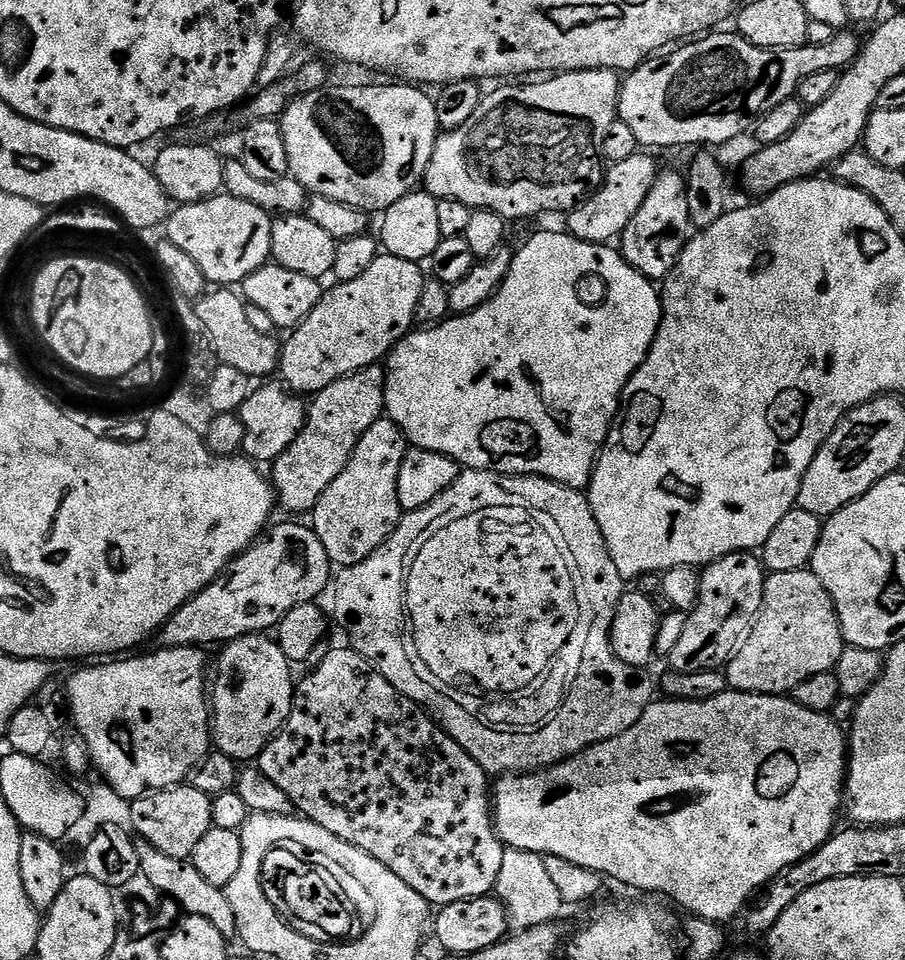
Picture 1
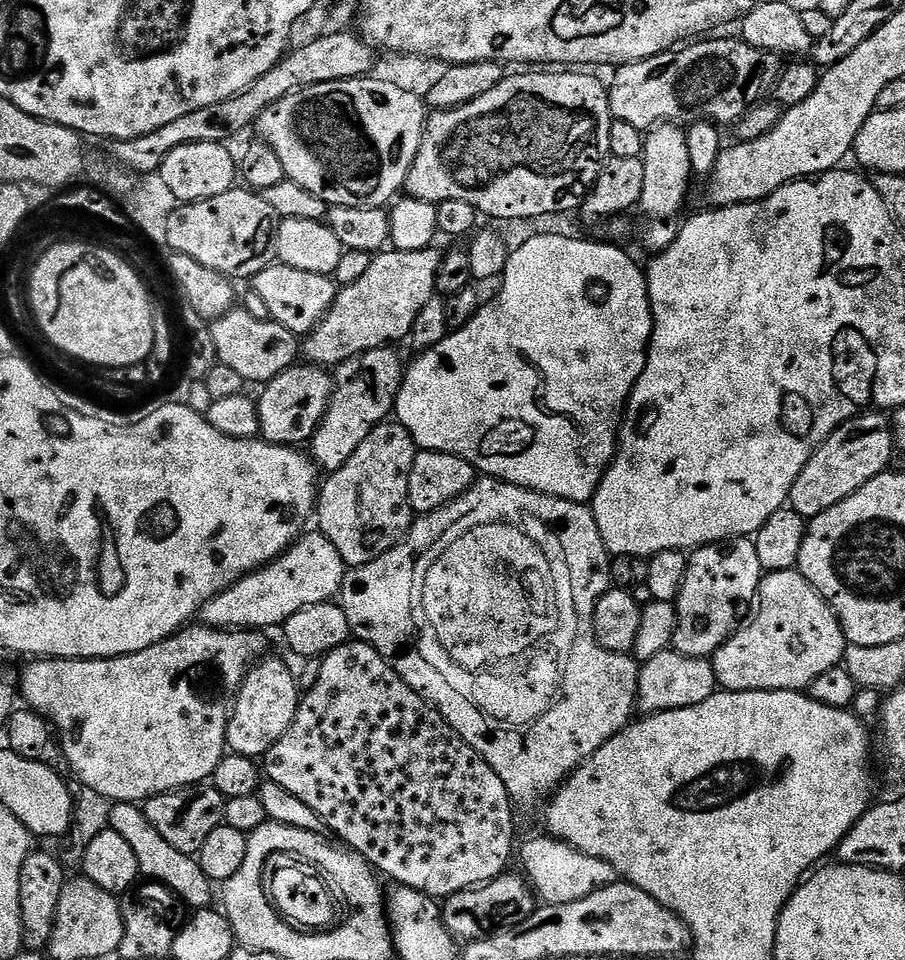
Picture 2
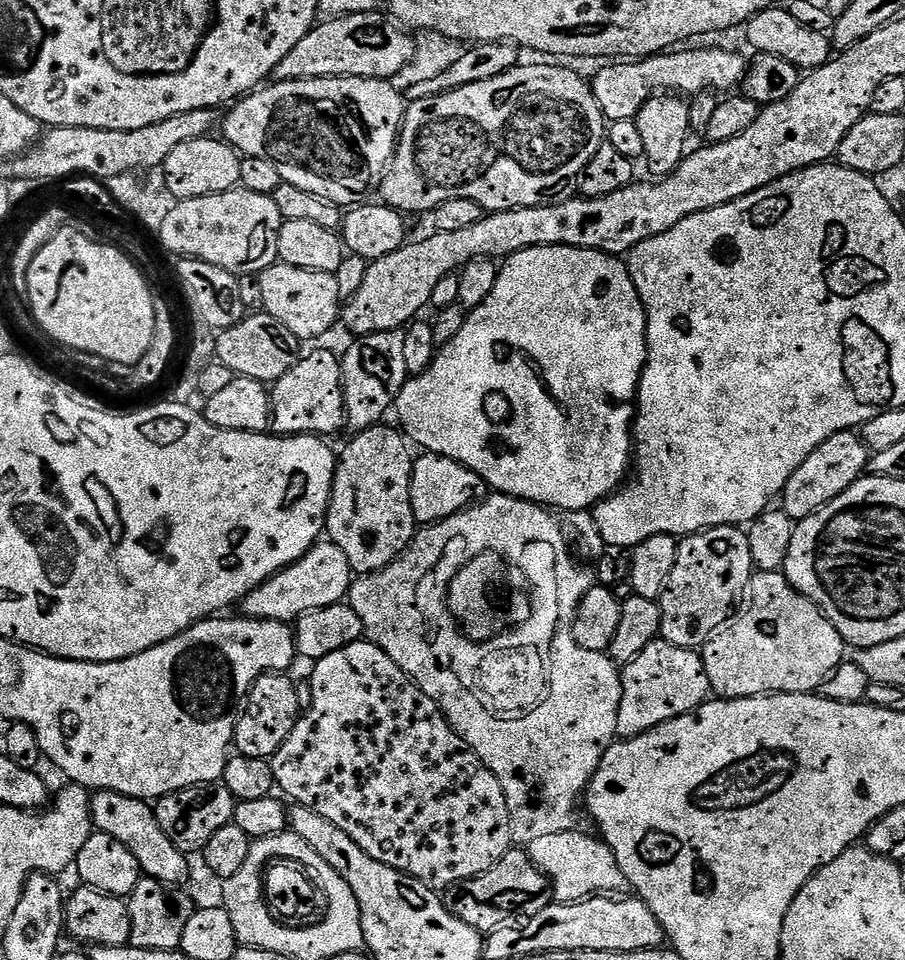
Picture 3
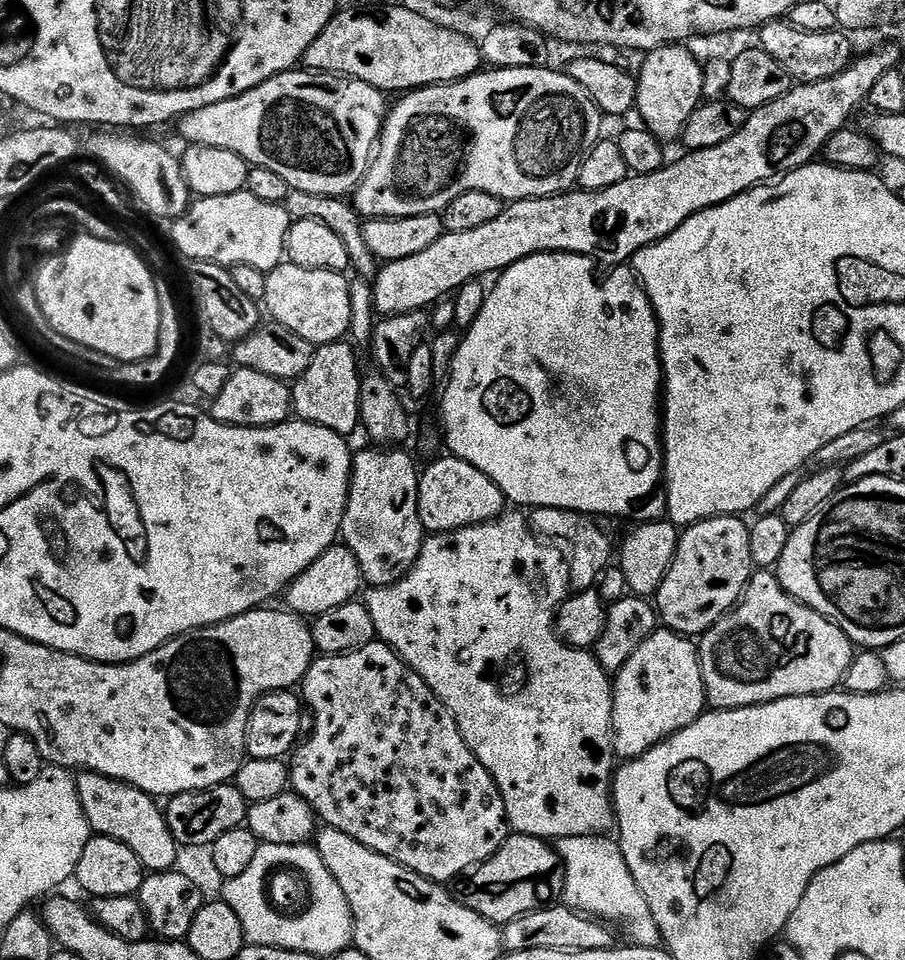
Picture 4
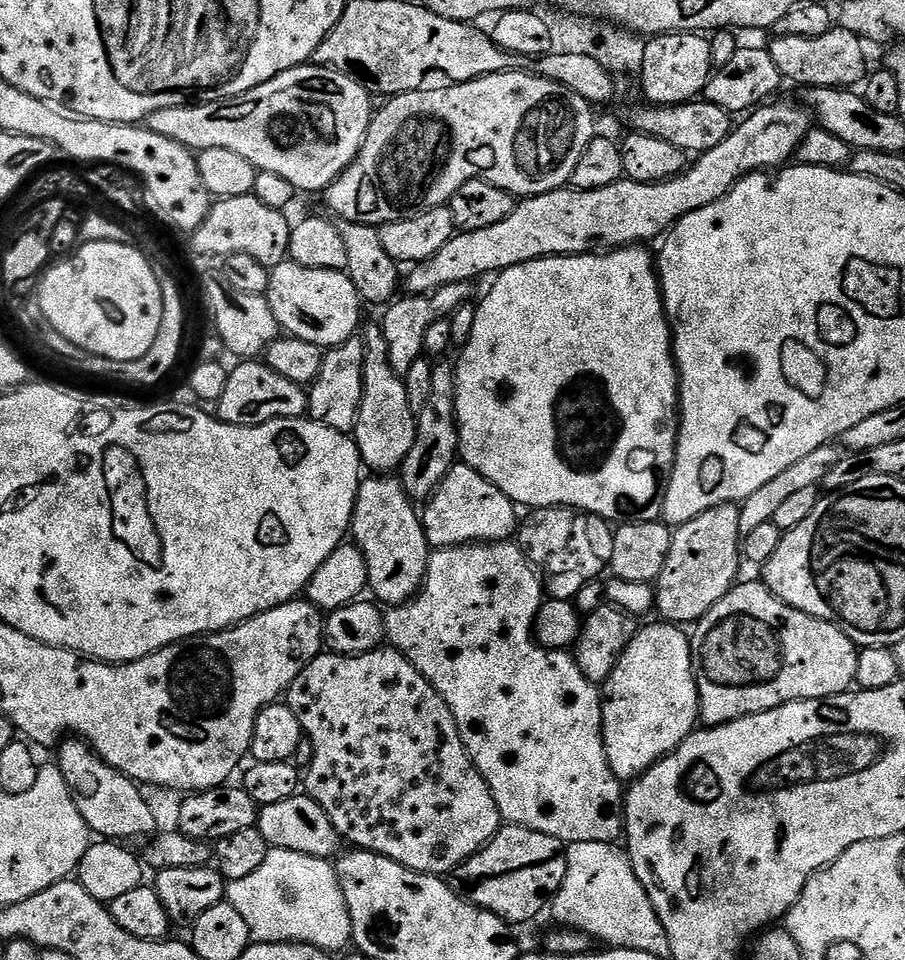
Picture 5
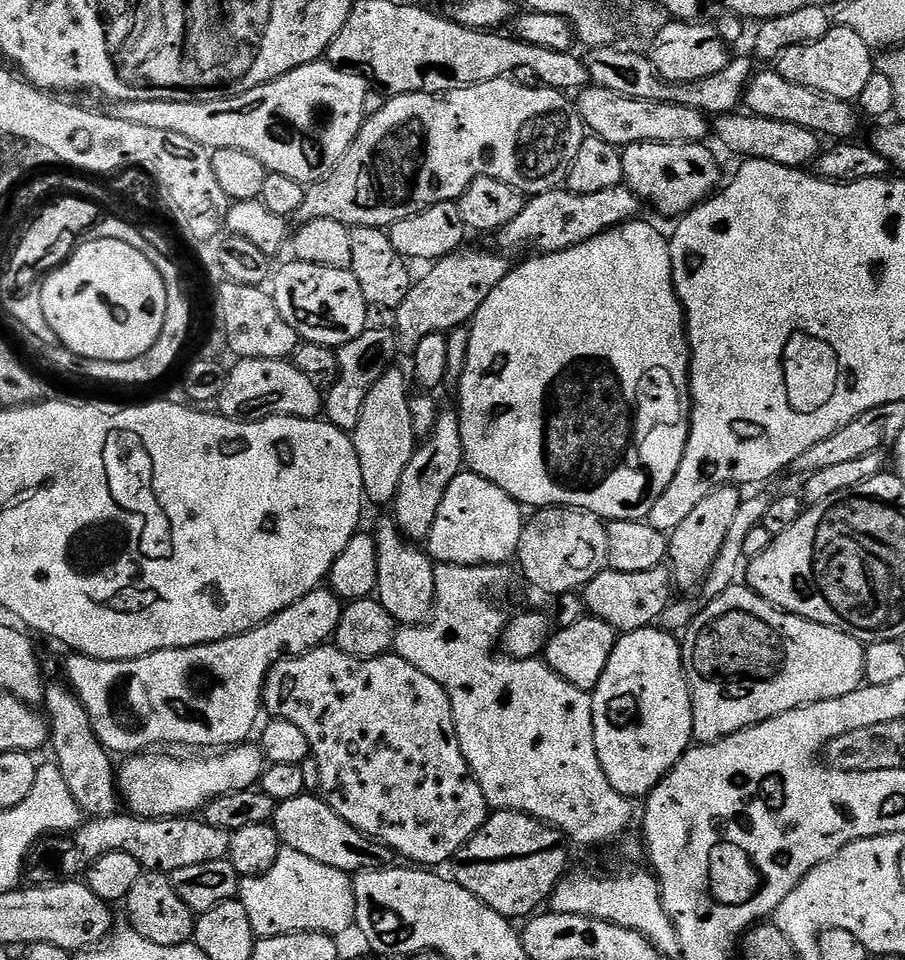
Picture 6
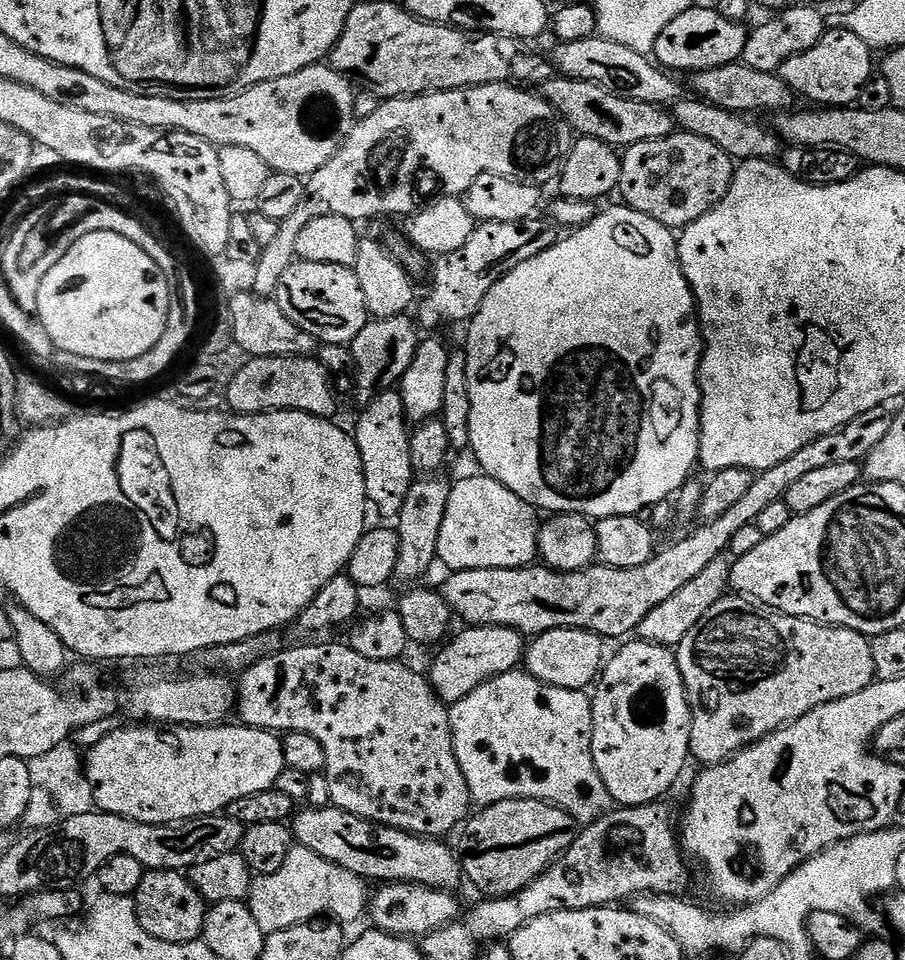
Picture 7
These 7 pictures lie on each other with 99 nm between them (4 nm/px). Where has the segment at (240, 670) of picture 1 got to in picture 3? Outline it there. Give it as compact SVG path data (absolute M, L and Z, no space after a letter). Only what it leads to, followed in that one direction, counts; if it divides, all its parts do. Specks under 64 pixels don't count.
M267 672L265 676L260 676L258 682L249 690L246 703L242 711L236 717L236 739L234 748L239 755L249 756L250 758L262 758L263 760L275 757L280 747L289 743L292 731L296 729L296 722L300 719L302 711L298 706L298 697L296 695L296 685L291 675L278 672Z

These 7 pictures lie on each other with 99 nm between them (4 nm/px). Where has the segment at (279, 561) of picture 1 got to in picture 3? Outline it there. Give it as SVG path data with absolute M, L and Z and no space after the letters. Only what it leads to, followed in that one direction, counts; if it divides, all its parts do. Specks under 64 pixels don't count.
M321 539L311 550L298 562L294 562L289 568L284 568L276 572L264 584L260 584L242 602L243 615L250 620L283 620L285 622L295 622L301 616L306 615L310 610L318 610L326 606L334 606L341 603L347 597L349 588L352 587L354 573L346 554L337 544L331 540Z

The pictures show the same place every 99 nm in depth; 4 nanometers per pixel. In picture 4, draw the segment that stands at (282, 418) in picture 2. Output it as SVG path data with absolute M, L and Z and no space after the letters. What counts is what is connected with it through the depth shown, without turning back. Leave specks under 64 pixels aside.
M348 342L319 345L312 353L310 366L306 366L306 374L302 374L291 385L291 406L295 419L305 420L318 426L326 426L326 430L334 430L339 436L351 437L351 432L361 427L360 423L360 382L362 371L356 361L357 349Z

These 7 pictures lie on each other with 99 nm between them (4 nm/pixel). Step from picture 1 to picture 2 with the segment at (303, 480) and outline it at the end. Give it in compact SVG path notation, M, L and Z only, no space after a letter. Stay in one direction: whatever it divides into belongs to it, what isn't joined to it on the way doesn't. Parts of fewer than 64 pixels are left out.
M395 347L366 350L362 355L337 364L331 373L332 401L310 441L311 459L317 469L331 474L350 460L350 454L362 446L366 434L393 415L396 395L404 381L405 365Z

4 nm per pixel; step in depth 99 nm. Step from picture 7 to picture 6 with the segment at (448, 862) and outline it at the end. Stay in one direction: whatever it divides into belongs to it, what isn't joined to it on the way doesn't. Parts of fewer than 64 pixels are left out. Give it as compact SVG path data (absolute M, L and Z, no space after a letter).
M316 794L279 801L270 823L284 848L298 850L298 854L306 854L306 858L322 862L322 866L334 866L334 870L355 874L370 868L387 868L394 860L392 849L363 836L350 826L350 822L342 822L342 818L338 818L338 814L334 814L334 810L330 810L330 806Z

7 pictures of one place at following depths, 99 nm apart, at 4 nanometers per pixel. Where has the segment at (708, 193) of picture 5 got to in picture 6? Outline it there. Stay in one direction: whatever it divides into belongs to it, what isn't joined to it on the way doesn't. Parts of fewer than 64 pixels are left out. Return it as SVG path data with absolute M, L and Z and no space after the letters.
M627 186L611 188L610 190L598 190L598 194L574 194L567 190L542 192L533 195L525 203L522 214L518 214L518 218L514 218L514 222L510 222L505 228L500 229L498 239L500 239L500 244L504 248L524 248L527 244L533 244L536 250L541 253L561 252L567 248L578 246L614 226L624 224L628 220L637 219L641 215L640 208L642 209L640 197L635 196Z

